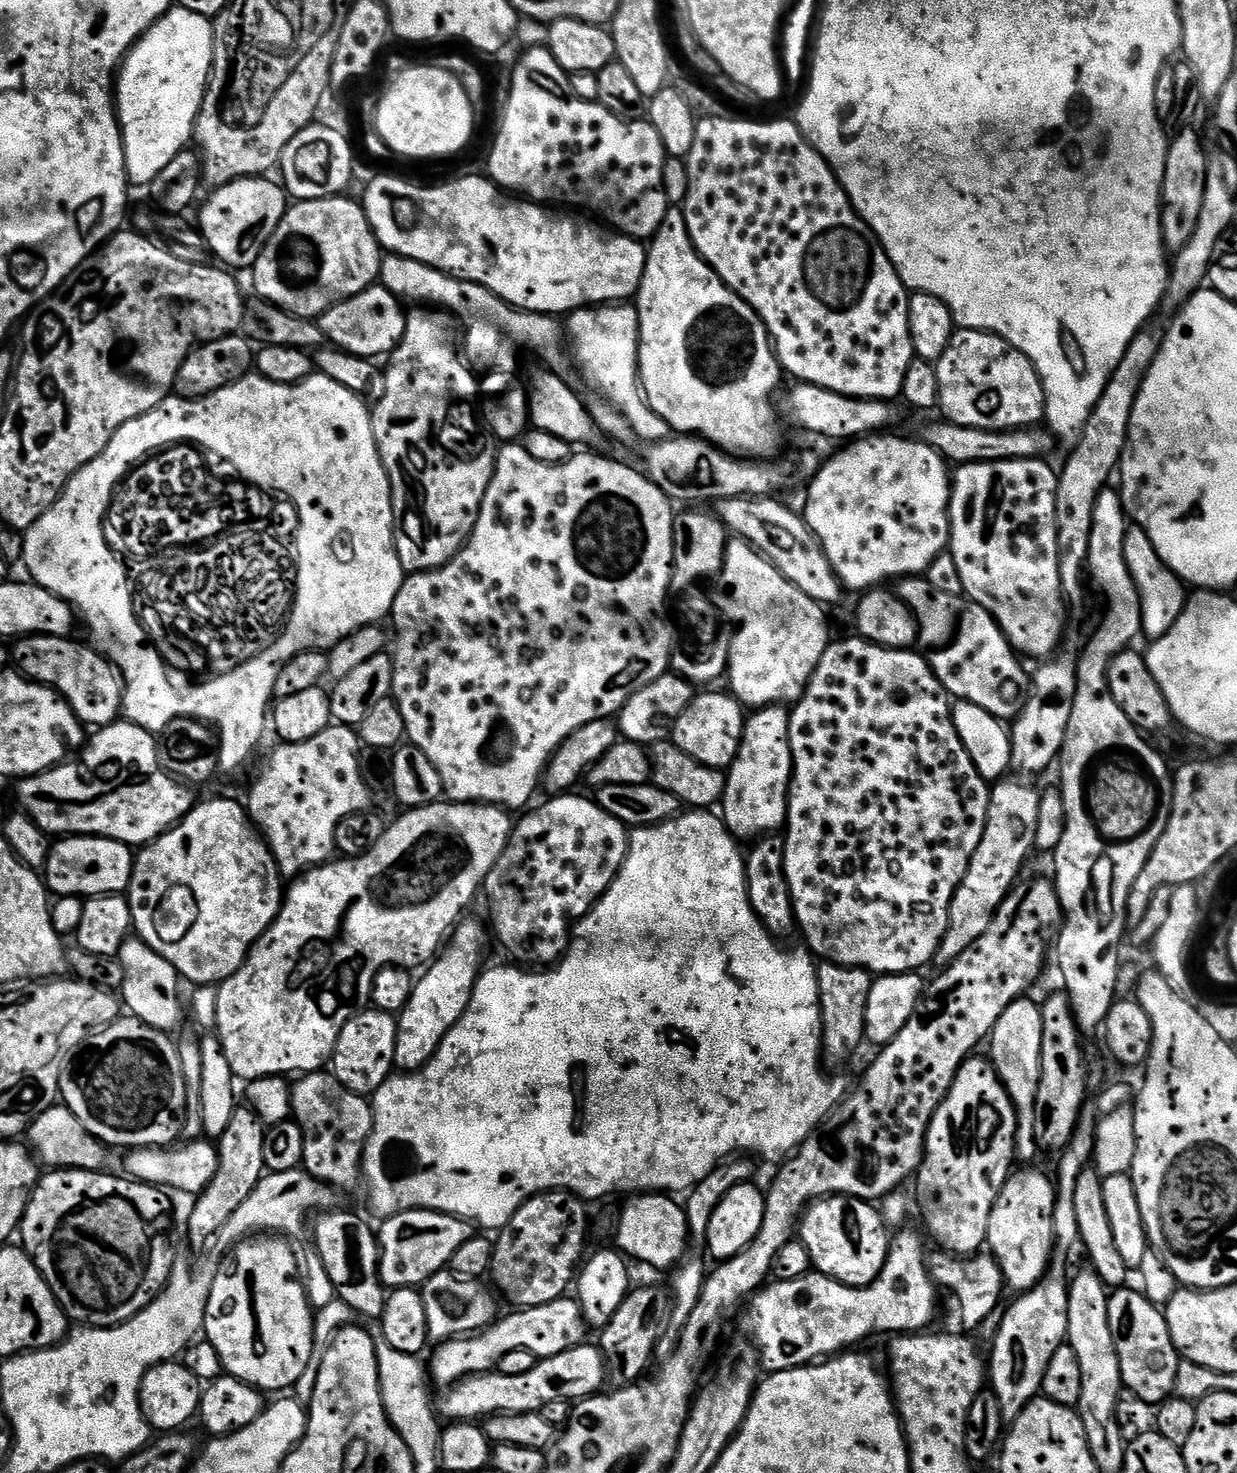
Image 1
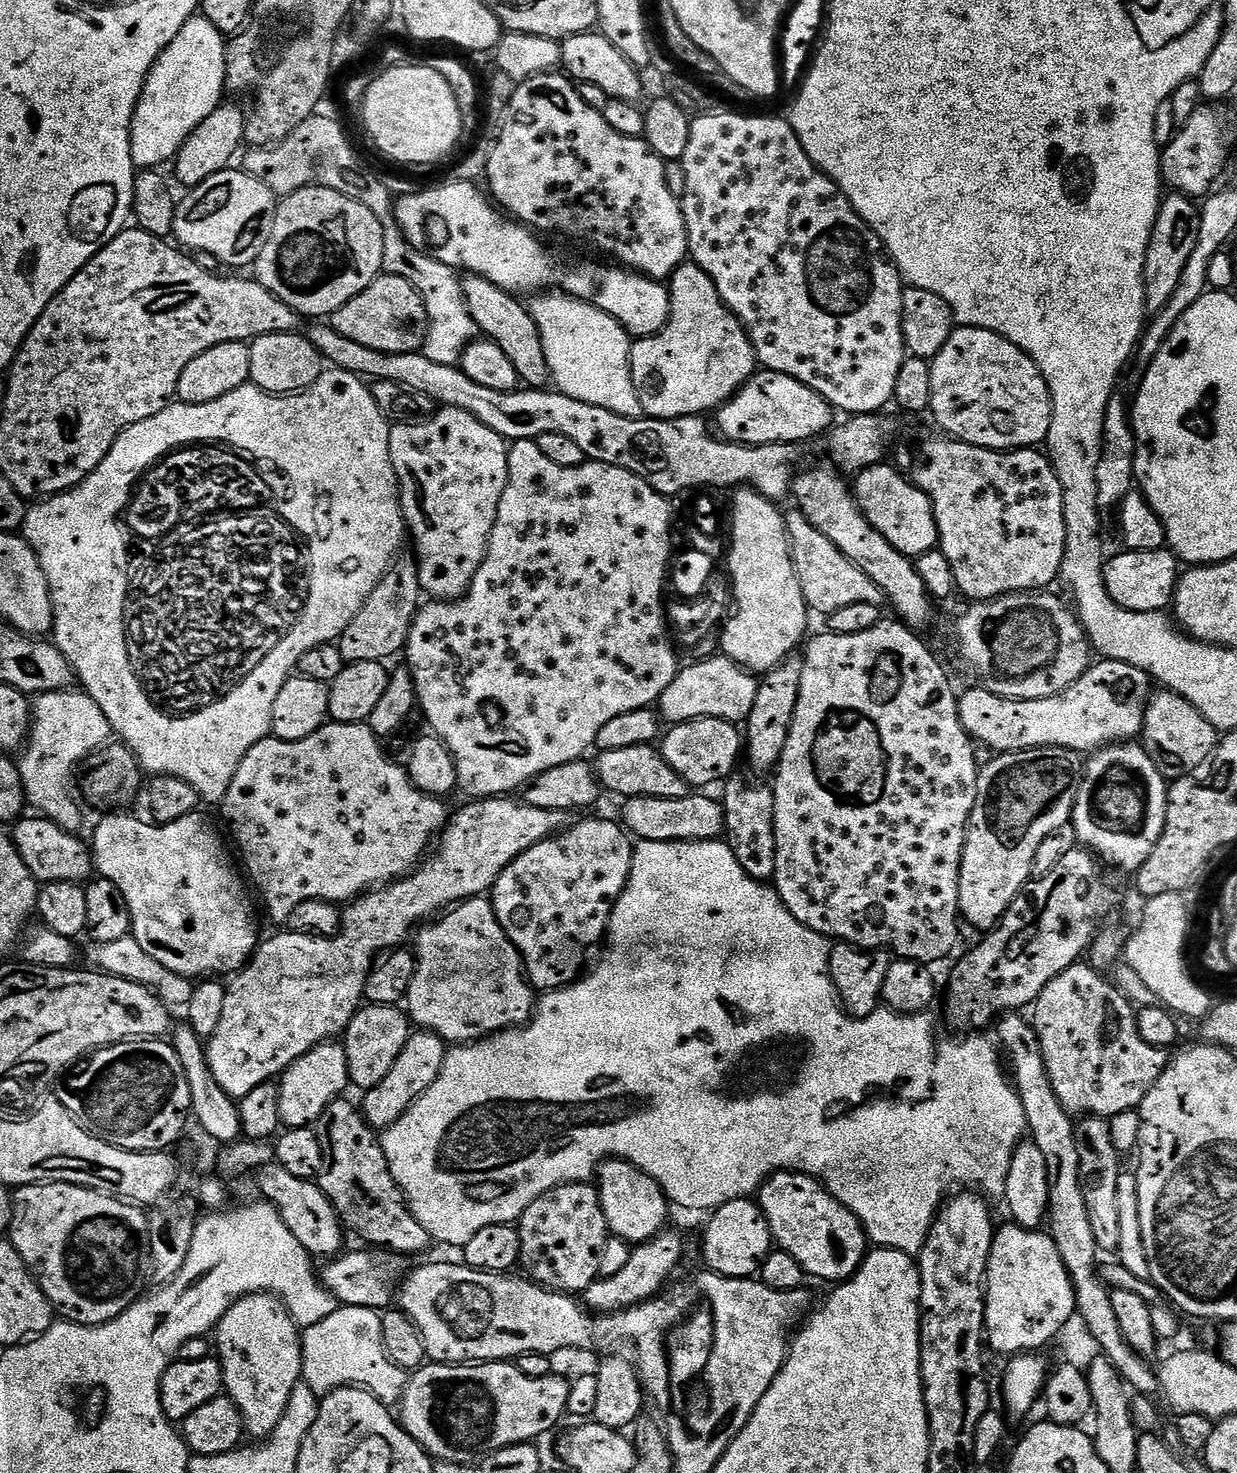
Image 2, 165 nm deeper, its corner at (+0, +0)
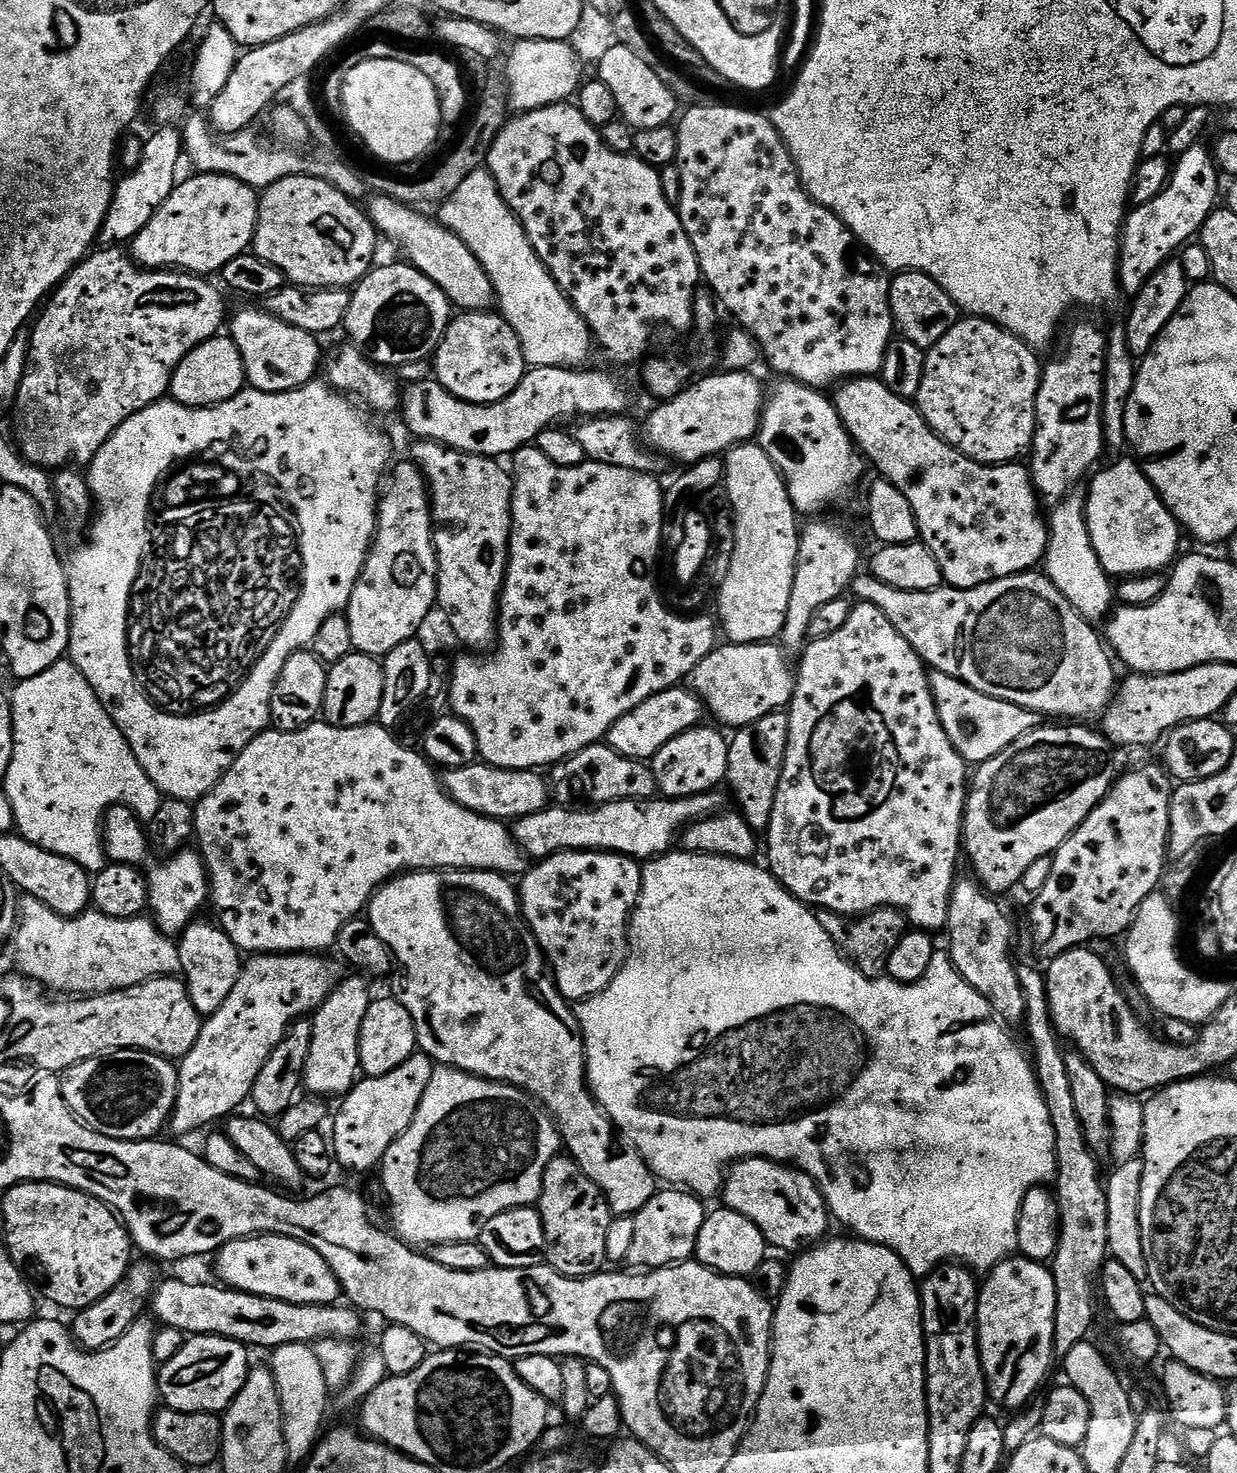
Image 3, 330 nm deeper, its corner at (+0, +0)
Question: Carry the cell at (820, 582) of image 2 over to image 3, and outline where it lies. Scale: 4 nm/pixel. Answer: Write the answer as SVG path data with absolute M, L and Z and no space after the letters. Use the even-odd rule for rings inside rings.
M1039 571L1023 572L973 588L945 586L929 592L894 590L894 586L886 586L886 582L878 582L878 578L870 574L860 574L853 580L850 592L857 601L878 606L878 610L890 618L890 626L914 646L929 669L950 674L950 678L958 678L974 686L974 690L990 694L990 698L1039 712L1041 717L1099 717L1111 704L1118 687L1118 675L1112 669L1113 657L1101 633L1099 636L1097 629L1083 620L1049 582L1047 575Z

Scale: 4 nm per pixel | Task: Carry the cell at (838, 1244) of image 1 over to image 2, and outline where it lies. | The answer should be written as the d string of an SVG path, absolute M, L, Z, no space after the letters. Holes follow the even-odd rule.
M776 1172L760 1185L758 1203L768 1220L775 1247L789 1252L809 1277L831 1282L849 1280L870 1251L870 1241L864 1235L860 1219L835 1200L815 1176Z

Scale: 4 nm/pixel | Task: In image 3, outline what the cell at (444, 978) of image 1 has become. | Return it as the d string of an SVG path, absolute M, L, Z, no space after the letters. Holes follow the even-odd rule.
M418 1050L406 1058L402 1066L390 1070L390 1074L357 1079L356 1085L339 1101L340 1109L337 1112L335 1109L331 1121L330 1147L335 1163L348 1172L379 1169L384 1163L386 1150L390 1150L390 1146L406 1134L410 1122L414 1122L422 1094L426 1094L426 1086L430 1086L430 1078L436 1070L432 1057Z

